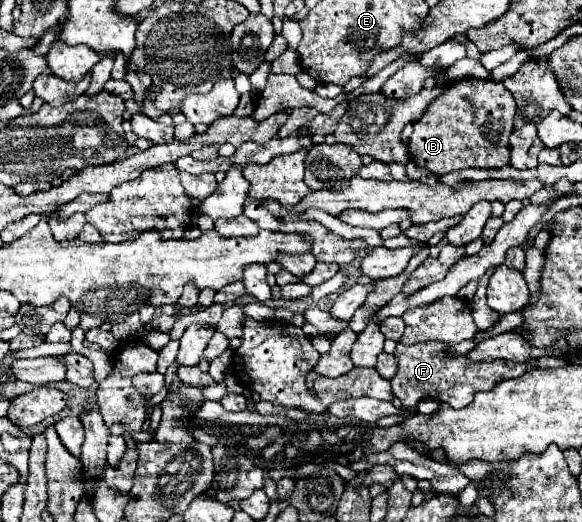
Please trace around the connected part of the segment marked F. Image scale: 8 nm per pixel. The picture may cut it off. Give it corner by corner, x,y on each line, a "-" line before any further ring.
398,342
396,346
396,360
398,360
398,372
396,376
390,380
390,384
394,386
394,396
400,398
400,402
410,410
404,416
384,416
380,418
376,424
378,426
392,426
396,422
402,422
406,416
412,414
412,410
416,410
416,404
422,398
434,398
440,402
450,404
452,408
464,408
472,402
476,392
482,390
490,390
492,384
504,380
504,378
518,378
528,370
528,364
524,362
502,362
502,360
492,360
492,362
470,362
464,356
456,356
456,358
448,358
446,356
448,346
444,344
412,344
406,346
402,342

